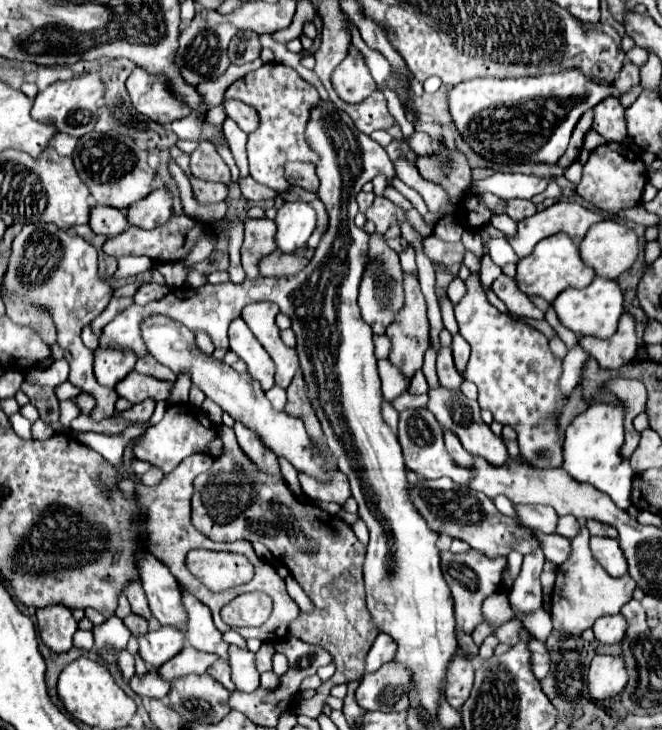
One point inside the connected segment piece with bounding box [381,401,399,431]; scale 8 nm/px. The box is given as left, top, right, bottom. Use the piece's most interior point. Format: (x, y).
(390, 415)

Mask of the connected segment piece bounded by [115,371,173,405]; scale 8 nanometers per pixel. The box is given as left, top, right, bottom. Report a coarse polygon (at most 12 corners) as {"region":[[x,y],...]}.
{"region":[[131,371],[115,391],[135,405],[165,401],[173,383]]}

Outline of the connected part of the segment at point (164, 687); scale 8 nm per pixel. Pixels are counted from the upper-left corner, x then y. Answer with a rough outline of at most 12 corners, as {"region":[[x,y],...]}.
{"region":[[155,671],[133,677],[129,685],[139,697],[165,699],[171,685]]}

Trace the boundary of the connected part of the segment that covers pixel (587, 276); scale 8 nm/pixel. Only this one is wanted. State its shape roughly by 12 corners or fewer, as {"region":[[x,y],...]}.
{"region":[[567,233],[517,263],[525,295],[553,299],[585,287],[595,271]]}

